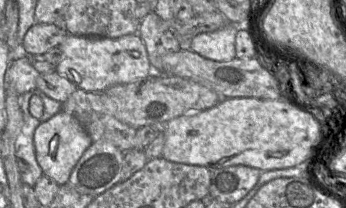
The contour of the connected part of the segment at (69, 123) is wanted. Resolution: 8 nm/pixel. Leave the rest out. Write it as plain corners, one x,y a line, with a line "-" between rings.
63,110
40,123
34,133
36,160
43,174
52,178
60,186
68,183
74,166
92,143
89,134
79,121

